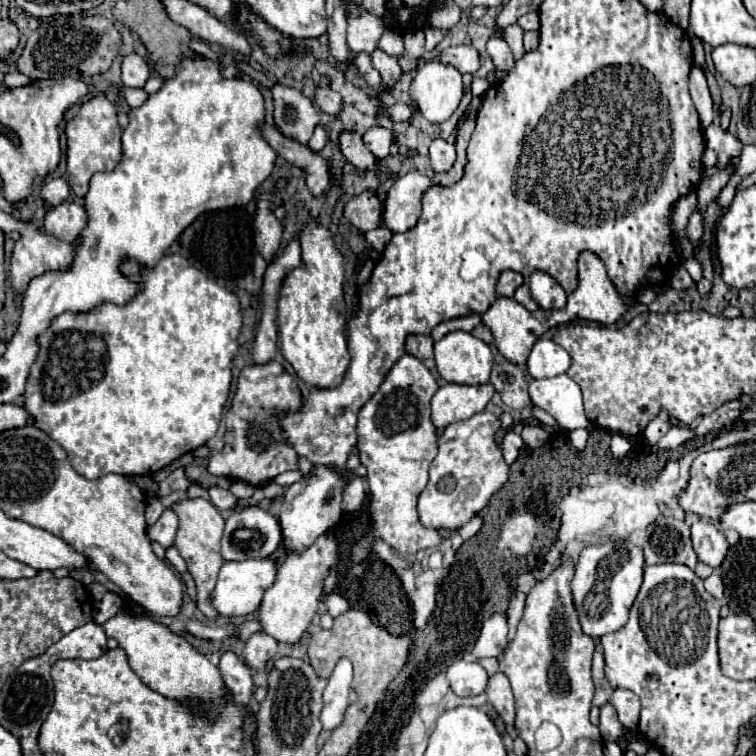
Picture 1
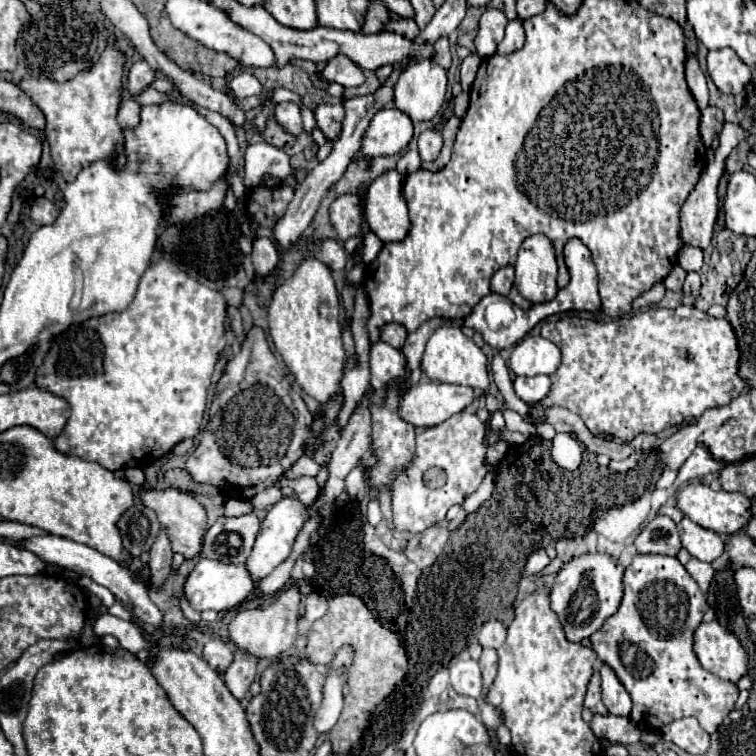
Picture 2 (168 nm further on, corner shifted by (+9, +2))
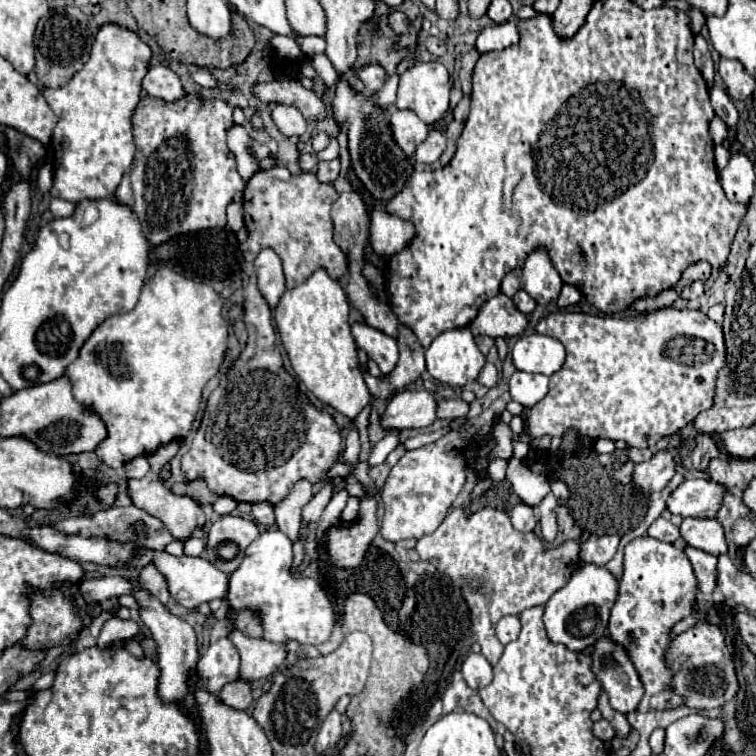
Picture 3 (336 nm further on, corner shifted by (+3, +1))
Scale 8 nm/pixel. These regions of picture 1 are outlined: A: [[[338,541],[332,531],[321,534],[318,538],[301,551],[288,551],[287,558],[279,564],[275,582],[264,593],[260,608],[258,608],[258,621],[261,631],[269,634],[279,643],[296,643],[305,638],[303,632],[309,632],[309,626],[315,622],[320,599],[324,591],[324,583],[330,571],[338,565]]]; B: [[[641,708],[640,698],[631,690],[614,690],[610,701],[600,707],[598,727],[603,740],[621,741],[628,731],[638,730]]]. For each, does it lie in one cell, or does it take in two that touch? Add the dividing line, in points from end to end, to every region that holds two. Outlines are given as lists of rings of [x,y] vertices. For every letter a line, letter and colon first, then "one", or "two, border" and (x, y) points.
A: one
B: two, border (610, 701), (616, 710), (618, 721), (627, 731)

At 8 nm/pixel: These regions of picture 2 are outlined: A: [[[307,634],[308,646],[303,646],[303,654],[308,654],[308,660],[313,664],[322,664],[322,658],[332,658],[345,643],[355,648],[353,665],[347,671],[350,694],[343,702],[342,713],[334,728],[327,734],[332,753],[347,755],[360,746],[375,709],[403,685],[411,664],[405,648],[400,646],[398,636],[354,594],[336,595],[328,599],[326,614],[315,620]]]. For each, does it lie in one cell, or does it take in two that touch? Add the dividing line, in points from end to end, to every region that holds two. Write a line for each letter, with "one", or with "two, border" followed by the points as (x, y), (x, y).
A: one

